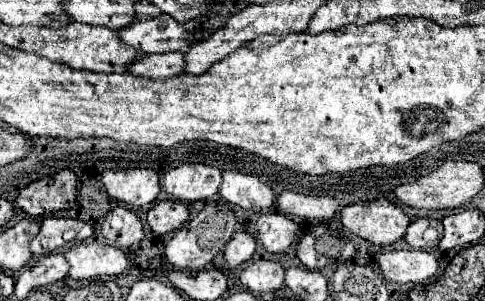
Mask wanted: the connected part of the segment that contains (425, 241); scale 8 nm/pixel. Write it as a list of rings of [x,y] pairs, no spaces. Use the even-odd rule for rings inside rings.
[[[417,218],[415,222],[409,224],[405,234],[407,244],[421,250],[435,248],[441,238],[443,238],[443,224],[435,218]]]

